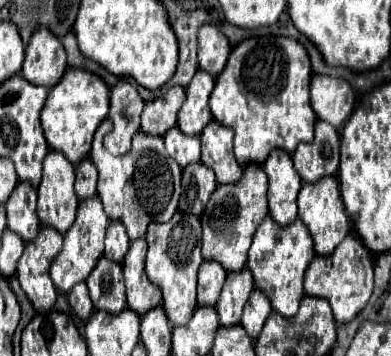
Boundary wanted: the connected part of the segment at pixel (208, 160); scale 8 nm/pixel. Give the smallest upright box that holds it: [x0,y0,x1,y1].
[201,121,243,183]

